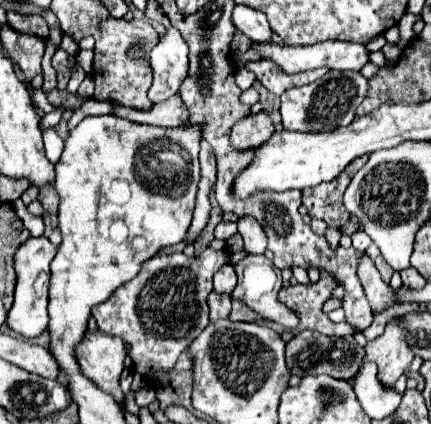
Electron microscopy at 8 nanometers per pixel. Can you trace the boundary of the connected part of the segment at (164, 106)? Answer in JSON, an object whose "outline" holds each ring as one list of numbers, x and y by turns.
{"outline":[[179,94,171,96,165,102,155,104,149,112,141,112,141,110,127,108,127,106,115,106,115,110,111,110,111,114,119,116,119,118,127,118,137,124,153,124,153,126,163,126,163,128,175,128,189,118,187,108,181,102]]}

